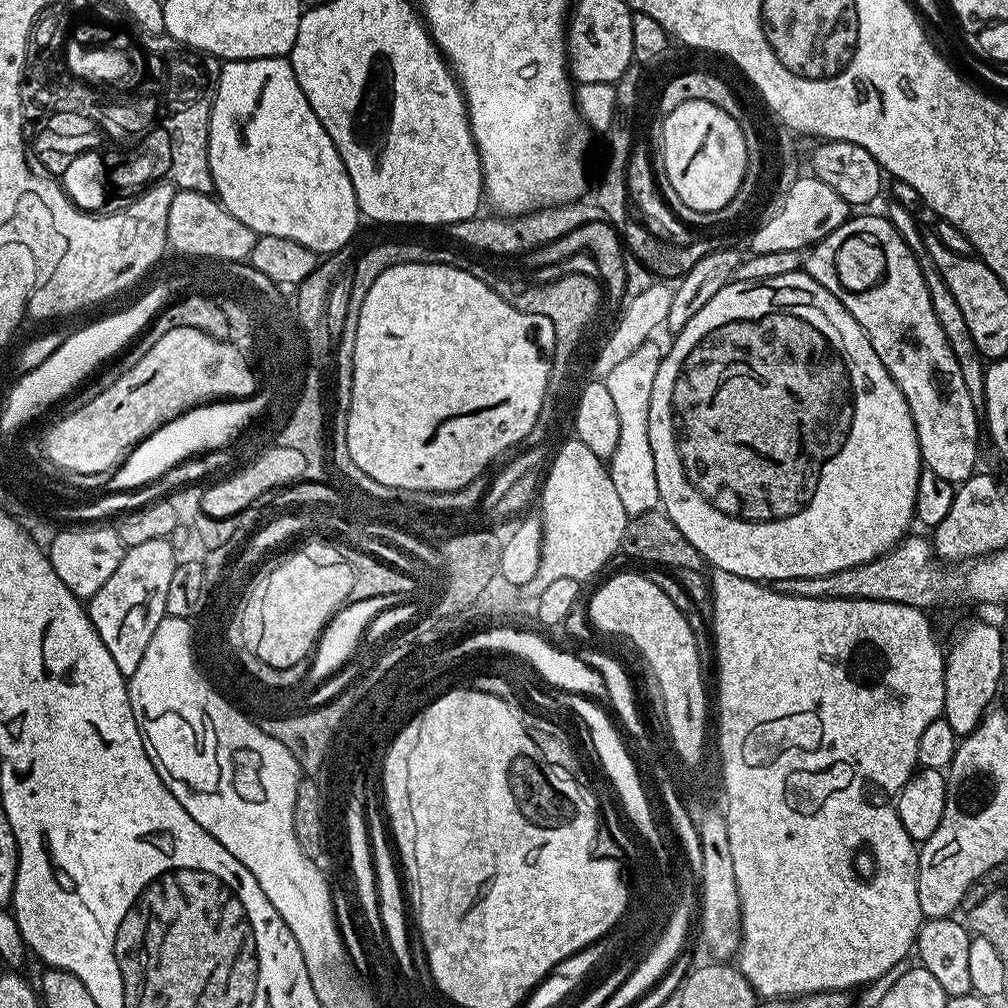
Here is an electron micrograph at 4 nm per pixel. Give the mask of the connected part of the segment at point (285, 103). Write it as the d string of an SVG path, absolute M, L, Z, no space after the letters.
M267 56L257 60L230 60L223 65L220 72L220 81L214 84L212 97L212 113L210 114L210 130L208 131L208 161L210 162L210 174L212 186L218 202L242 226L250 226L250 230L257 236L273 236L274 238L290 238L290 242L298 242L317 254L331 254L347 249L356 227L362 223L360 207L354 194L354 186L350 182L350 174L346 174L346 166L322 122L318 122L318 114L310 106L302 86L298 86L298 78L294 74L291 63L283 56Z

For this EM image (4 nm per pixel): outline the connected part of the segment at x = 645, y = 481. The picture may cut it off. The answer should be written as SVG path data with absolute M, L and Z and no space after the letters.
M650 339L642 346L638 346L634 354L630 354L625 361L618 362L618 366L607 372L602 380L606 390L610 390L614 411L618 413L618 446L614 446L614 454L606 465L609 478L614 482L614 491L618 494L629 518L657 511L660 502L658 474L654 474L654 454L650 450L650 393L654 390L654 378L658 375L658 366L662 362L665 349L659 348L656 343L655 339Z

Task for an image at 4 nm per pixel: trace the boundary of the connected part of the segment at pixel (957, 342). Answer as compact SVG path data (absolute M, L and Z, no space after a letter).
M889 203L886 209L888 220L898 230L898 234L906 242L906 246L916 255L918 266L922 270L922 278L926 278L926 290L930 290L930 306L934 306L934 315L938 318L938 323L942 325L942 334L946 334L946 342L950 342L950 350L954 350L954 358L958 358L958 370L962 370L962 382L966 382L966 391L970 393L970 402L977 410L984 406L984 369L986 367L985 357L980 355L978 346L974 346L974 337L970 334L970 326L966 326L966 318L962 315L962 309L958 306L958 301L954 299L954 294L950 294L950 286L942 282L942 274L938 274L938 266L934 266L934 258L924 245L925 233L920 232L916 225L917 217L910 210L896 203Z

